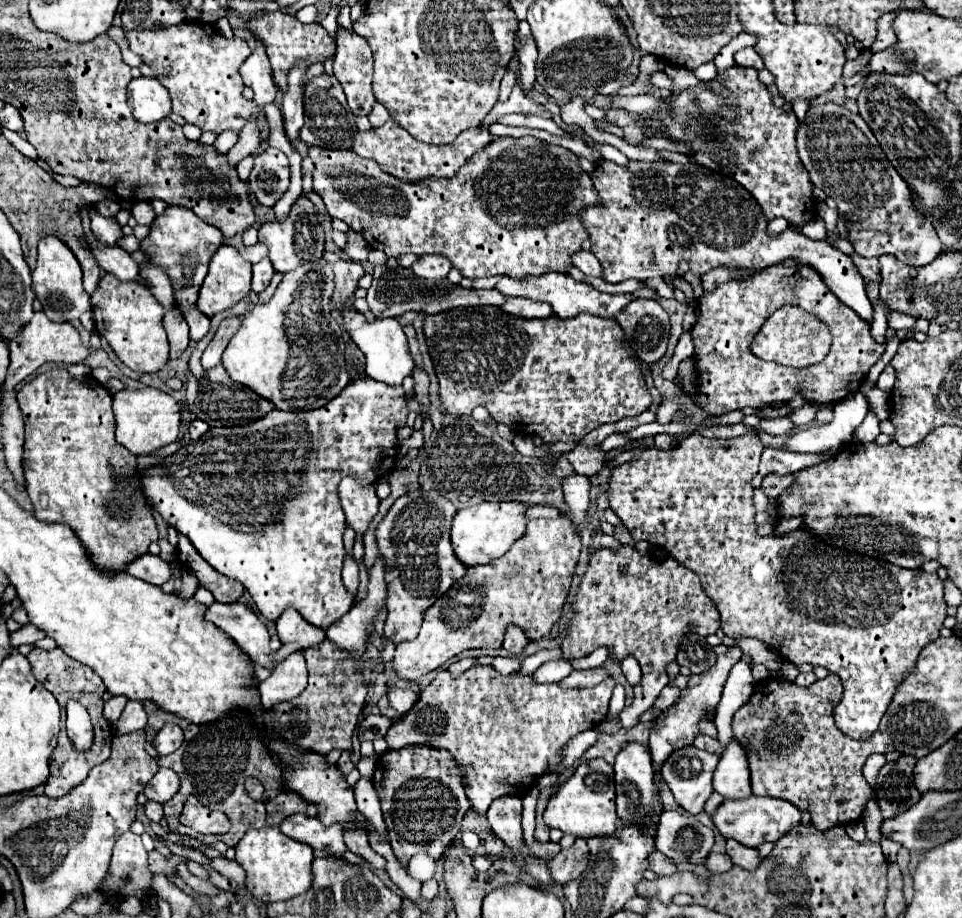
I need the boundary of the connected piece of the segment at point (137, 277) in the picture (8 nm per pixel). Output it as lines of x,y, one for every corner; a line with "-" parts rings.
96,243
96,245
88,245
88,247
92,249
98,265
104,271
112,273
120,281
136,281
136,283
148,285
148,281
140,273
140,265
124,249
120,249
118,245
108,247
108,245

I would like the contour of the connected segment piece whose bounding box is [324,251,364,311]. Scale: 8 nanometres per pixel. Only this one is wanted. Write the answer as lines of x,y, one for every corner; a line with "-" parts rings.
330,251
324,253
324,259
332,265
332,271
334,271
332,307
340,311
344,307
344,303
348,303
350,297
354,295
354,291
358,289
358,281
364,275
364,269
360,263
340,259
338,255
334,255

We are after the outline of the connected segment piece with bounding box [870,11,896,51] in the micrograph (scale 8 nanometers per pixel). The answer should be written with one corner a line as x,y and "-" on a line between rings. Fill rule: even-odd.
892,11
892,13
884,13
882,17
880,17
880,21
878,21
878,35
876,35
876,41
872,43
872,51
882,51
882,49
886,49
886,47
890,47
894,41
896,41
896,35
894,35
894,31
892,31
892,21
894,21
894,17
896,17
896,11

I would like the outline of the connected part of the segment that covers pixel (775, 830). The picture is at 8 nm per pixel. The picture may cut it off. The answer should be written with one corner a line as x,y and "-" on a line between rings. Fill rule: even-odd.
756,795
738,801
724,801
712,817
714,825
726,839
736,839
746,847
758,847
764,841
778,841
782,835
788,833
788,829
792,829
798,823
798,819
800,815
796,805
784,799
756,797

